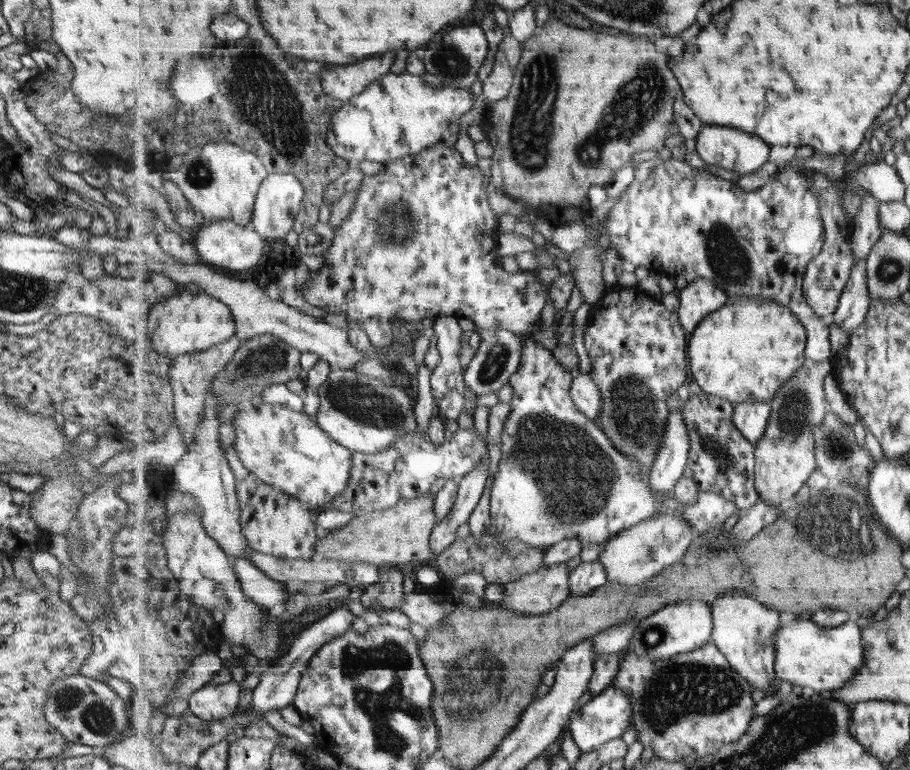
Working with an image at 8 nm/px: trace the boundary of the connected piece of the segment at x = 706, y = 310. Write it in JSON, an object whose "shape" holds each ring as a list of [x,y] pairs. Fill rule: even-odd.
{"shape":[[[708,278],[695,279],[678,292],[678,316],[685,333],[691,337],[699,324],[711,313],[726,306],[730,296]]]}

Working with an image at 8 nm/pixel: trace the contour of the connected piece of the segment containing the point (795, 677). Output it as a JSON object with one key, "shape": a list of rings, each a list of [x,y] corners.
{"shape":[[[810,619],[780,625],[776,632],[776,676],[793,686],[829,693],[846,686],[866,662],[863,633],[855,622],[831,627]]]}

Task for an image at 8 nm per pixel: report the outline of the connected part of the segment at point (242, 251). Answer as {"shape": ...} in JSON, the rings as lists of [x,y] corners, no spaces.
{"shape":[[[230,220],[205,222],[197,230],[193,242],[200,254],[201,262],[221,270],[251,270],[253,266],[259,264],[267,243],[256,230],[247,230],[245,226]]]}

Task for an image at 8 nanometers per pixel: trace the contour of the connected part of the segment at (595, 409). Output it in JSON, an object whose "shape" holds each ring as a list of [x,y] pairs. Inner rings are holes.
{"shape":[[[580,372],[575,377],[573,386],[571,386],[571,397],[581,412],[598,423],[603,399],[601,399],[599,386],[593,381],[590,374]]]}

